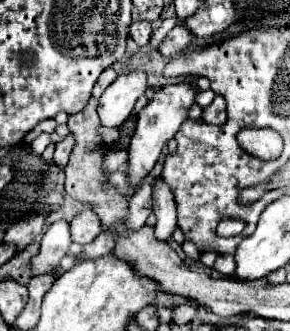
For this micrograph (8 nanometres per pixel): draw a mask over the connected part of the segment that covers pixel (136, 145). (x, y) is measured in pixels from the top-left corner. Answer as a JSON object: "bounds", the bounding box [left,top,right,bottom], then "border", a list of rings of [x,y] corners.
{"bounds":[128,82,198,186],"border":[[[196,82],[162,86],[154,94],[154,98],[148,102],[148,106],[140,110],[138,120],[136,120],[136,130],[134,130],[134,136],[132,136],[132,142],[130,142],[130,150],[128,150],[128,174],[130,174],[130,184],[132,186],[140,184],[140,180],[146,174],[150,174],[150,170],[154,168],[154,164],[160,158],[160,152],[162,152],[164,144],[168,140],[172,140],[174,134],[178,132],[178,128],[188,120],[188,110],[196,102],[196,94],[198,94]]]}

